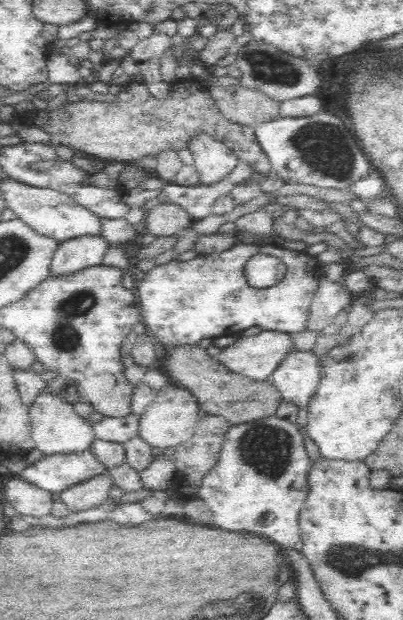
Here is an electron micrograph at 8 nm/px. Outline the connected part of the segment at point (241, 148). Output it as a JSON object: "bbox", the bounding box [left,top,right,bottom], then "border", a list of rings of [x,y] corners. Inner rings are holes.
{"bbox":[44,75,271,174],"border":[[[191,75],[187,78],[176,78],[169,83],[170,94],[165,98],[155,98],[151,95],[145,79],[123,78],[121,81],[122,90],[112,102],[89,101],[81,99],[78,102],[60,102],[55,105],[50,114],[49,121],[44,126],[45,132],[51,134],[49,143],[53,146],[69,146],[74,150],[81,150],[85,154],[91,154],[96,160],[108,162],[140,163],[142,158],[157,158],[160,152],[166,150],[179,151],[188,148],[190,140],[198,134],[211,135],[217,141],[225,143],[229,150],[238,156],[238,162],[246,162],[255,166],[254,172],[265,174],[271,168],[268,156],[263,152],[260,142],[253,127],[239,126],[228,122],[218,110],[214,98],[210,95],[208,86]]]}

